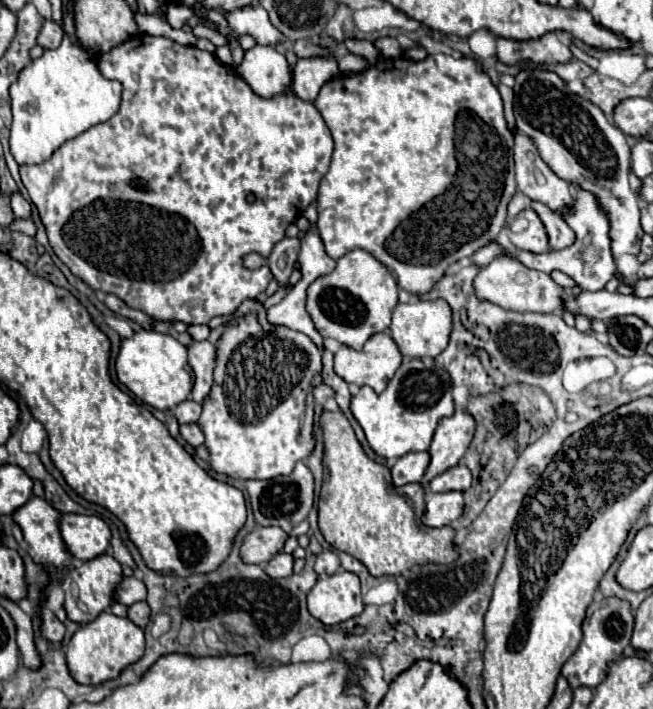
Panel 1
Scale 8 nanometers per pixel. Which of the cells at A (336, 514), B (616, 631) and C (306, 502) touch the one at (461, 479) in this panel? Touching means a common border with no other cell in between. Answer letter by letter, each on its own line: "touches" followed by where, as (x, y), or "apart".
A: apart
B: apart
C: apart

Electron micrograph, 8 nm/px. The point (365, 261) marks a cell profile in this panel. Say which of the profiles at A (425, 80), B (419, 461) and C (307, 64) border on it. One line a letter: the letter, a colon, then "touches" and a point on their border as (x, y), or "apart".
A: touches (376, 259)
B: apart
C: apart

